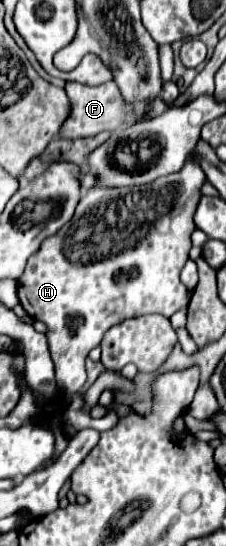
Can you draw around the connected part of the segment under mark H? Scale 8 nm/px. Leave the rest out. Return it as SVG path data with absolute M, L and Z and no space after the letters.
M190 156L176 174L162 176L150 186L134 188L90 188L80 200L76 214L54 236L46 238L36 254L30 256L22 282L18 280L18 296L30 318L46 324L48 346L56 364L56 381L66 394L80 392L86 382L88 352L100 346L104 332L126 318L142 314L172 316L188 306L190 290L180 282L180 268L188 262L192 248L192 232L196 230L194 212L202 196L202 184L208 182L196 156Z

